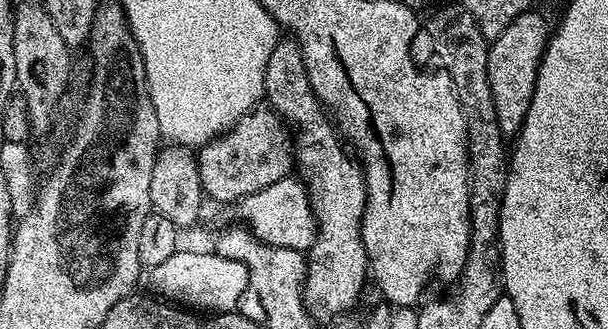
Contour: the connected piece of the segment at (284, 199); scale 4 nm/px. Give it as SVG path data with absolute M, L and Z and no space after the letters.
M298 176L282 177L277 179L277 183L269 183L269 187L261 191L253 191L253 195L245 195L234 202L233 209L243 220L240 222L251 230L251 234L267 245L306 251L315 241L317 230L315 213L311 209L311 196L307 194L306 184Z

